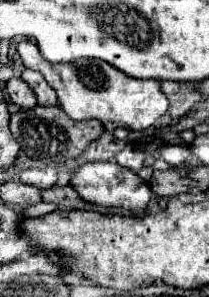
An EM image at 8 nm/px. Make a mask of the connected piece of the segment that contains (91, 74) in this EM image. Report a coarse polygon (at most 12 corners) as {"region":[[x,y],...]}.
{"region":[[19,41],[27,69],[73,119],[143,131],[169,107],[161,83],[101,59],[53,65]]}

